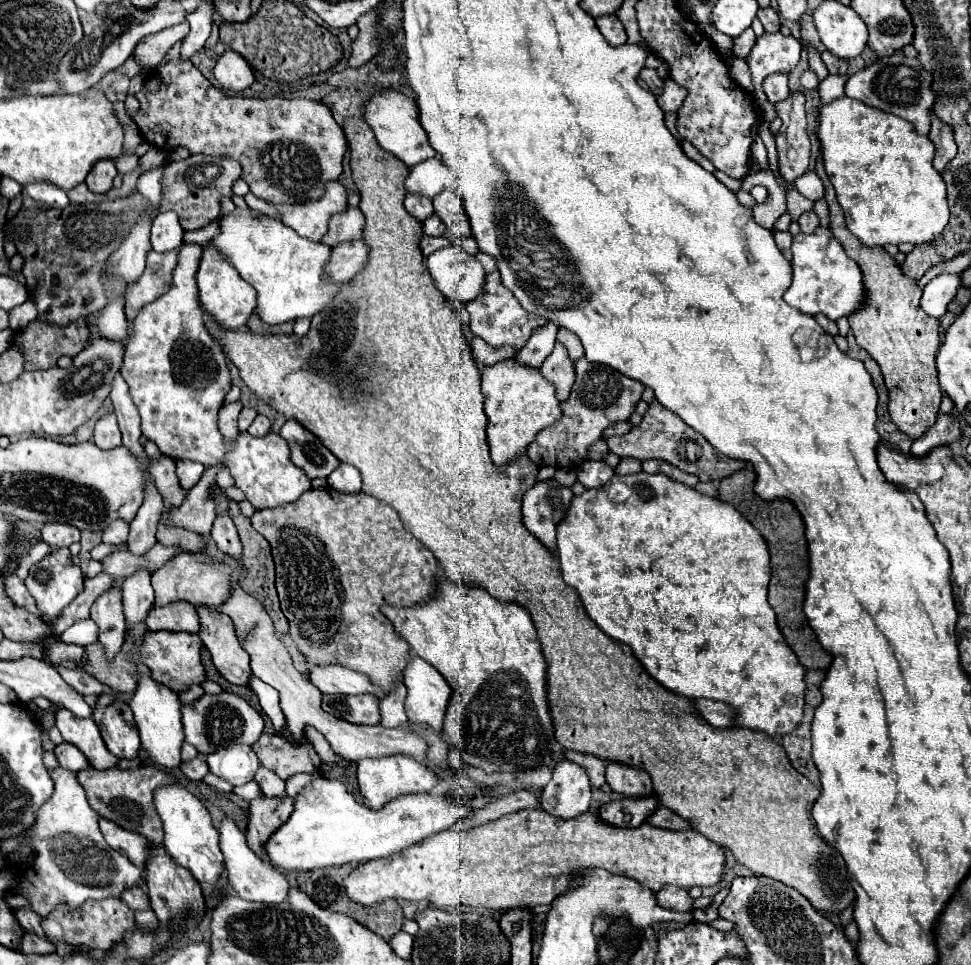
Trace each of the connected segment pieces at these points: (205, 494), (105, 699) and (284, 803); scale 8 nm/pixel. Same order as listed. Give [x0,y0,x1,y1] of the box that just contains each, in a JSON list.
[[166,466,220,534],[92,696,140,760],[246,796,292,860]]

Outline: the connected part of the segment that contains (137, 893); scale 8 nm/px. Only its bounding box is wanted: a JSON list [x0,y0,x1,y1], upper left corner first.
[122,886,150,912]

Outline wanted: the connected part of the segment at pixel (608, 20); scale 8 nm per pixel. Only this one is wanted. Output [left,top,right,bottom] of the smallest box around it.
[596,14,626,46]

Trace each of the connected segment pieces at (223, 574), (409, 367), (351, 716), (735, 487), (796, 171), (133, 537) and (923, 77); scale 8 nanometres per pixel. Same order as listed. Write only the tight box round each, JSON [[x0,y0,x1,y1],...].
[[152,552,246,606],[206,116,856,914],[322,694,380,724],[720,468,832,670],[774,92,812,184],[128,474,164,552],[844,52,934,134]]

